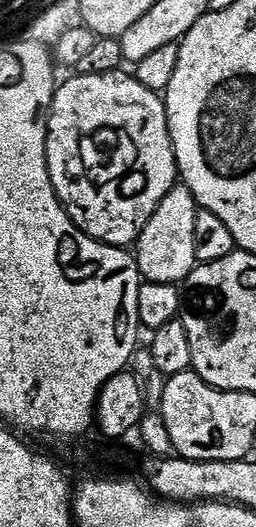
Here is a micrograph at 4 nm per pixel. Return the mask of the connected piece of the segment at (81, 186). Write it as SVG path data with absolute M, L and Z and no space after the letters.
M125 71L108 73L107 75L73 75L70 81L65 81L56 86L53 94L53 106L49 109L49 134L45 144L45 154L49 164L49 174L53 190L61 204L68 207L69 218L79 226L88 237L94 237L96 241L102 241L104 245L115 245L118 247L129 247L137 240L137 236L147 227L151 215L163 203L163 199L172 191L174 185L178 184L179 174L177 171L177 156L173 150L173 140L169 134L169 116L165 110L165 102L162 94L143 87L143 83L137 81L136 76L125 74Z

